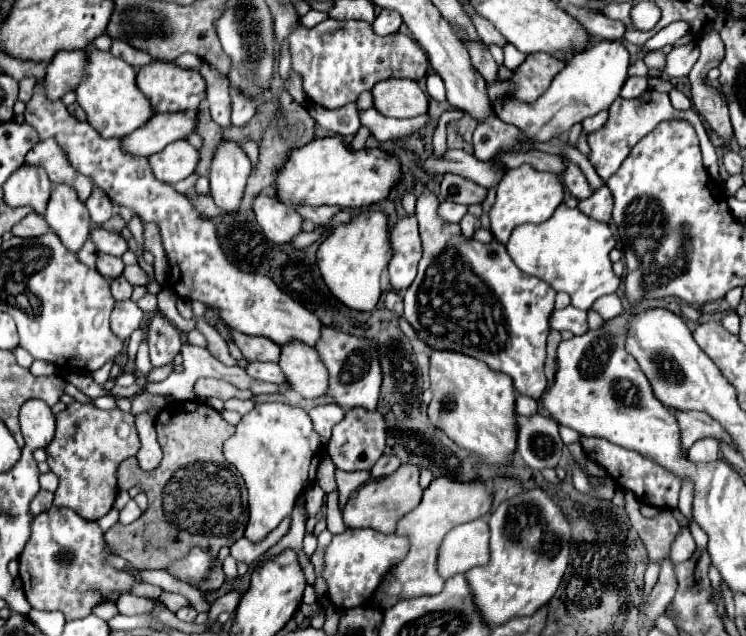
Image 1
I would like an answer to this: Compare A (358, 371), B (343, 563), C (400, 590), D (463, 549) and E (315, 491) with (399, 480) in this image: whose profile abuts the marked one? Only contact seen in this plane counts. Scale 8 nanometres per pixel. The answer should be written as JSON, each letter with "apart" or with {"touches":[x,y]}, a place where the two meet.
{"A":"apart","B":{"touches":[372,528]},"C":{"touches":[410,511]},"D":"apart","E":"apart"}

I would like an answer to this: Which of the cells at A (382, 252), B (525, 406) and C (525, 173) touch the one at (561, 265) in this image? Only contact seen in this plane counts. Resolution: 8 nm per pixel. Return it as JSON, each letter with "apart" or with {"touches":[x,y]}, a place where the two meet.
{"A":"apart","B":"apart","C":{"touches":[532,223]}}

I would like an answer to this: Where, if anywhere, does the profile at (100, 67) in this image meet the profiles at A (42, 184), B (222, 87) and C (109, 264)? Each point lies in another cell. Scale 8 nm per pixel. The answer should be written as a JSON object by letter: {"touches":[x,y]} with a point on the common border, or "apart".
{"A":"apart","B":"apart","C":"apart"}

